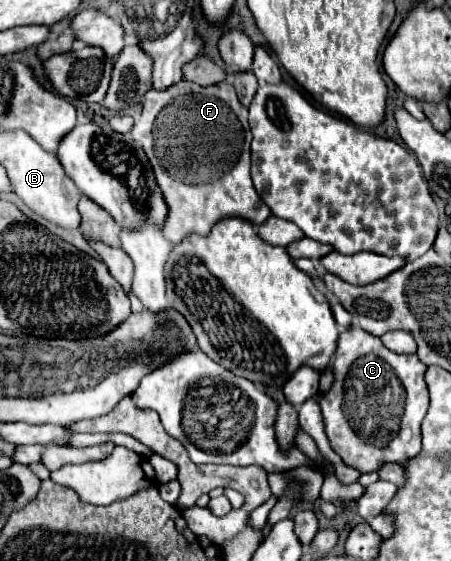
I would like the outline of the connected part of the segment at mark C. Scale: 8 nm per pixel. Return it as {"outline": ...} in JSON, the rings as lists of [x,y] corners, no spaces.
{"outline":[[[352,325],[348,331],[344,331],[340,335],[340,341],[338,341],[338,349],[336,349],[336,357],[334,357],[334,385],[332,389],[326,393],[326,395],[320,395],[318,397],[318,403],[322,407],[322,415],[324,415],[324,425],[326,425],[326,435],[330,439],[330,445],[334,449],[336,455],[342,457],[342,461],[360,471],[360,473],[370,473],[370,471],[376,471],[384,461],[390,461],[390,463],[404,463],[408,461],[410,457],[416,457],[420,451],[422,451],[422,437],[420,437],[420,423],[428,411],[428,387],[426,387],[426,381],[424,381],[424,371],[426,371],[426,365],[416,357],[416,355],[398,355],[390,349],[386,349],[382,345],[382,341],[366,331],[362,331],[360,325]]]}

